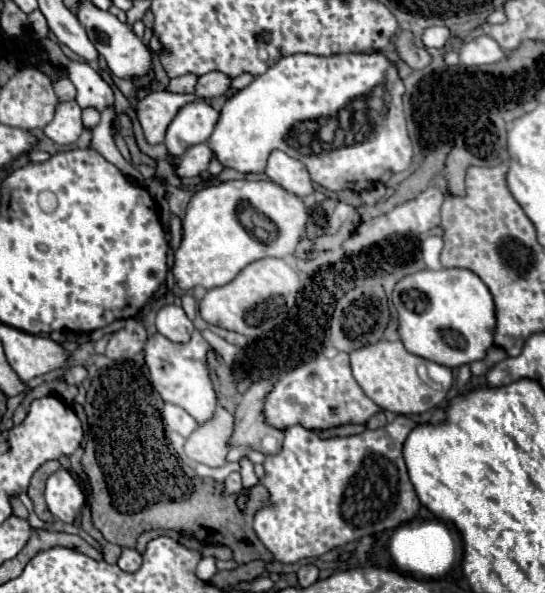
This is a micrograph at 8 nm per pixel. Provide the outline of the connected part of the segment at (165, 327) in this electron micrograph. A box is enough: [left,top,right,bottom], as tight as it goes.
[156,305,194,343]

